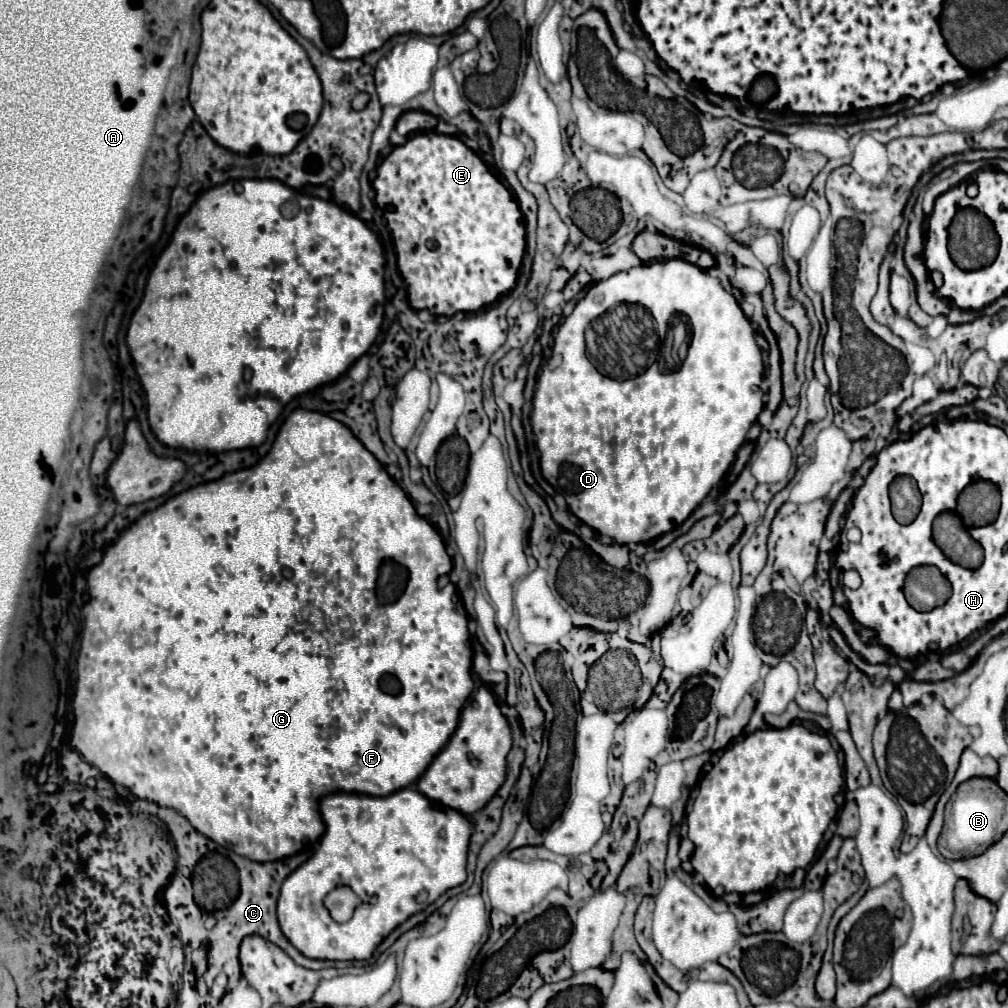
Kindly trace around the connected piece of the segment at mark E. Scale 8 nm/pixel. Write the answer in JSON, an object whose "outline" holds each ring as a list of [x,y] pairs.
{"outline":[[[425,132],[425,134],[411,136],[403,146],[397,146],[381,162],[381,166],[377,168],[377,178],[373,182],[373,188],[377,192],[375,204],[383,210],[383,216],[393,232],[393,242],[395,242],[395,250],[397,250],[397,266],[409,286],[409,304],[415,310],[429,310],[431,314],[437,314],[437,316],[453,316],[455,312],[473,312],[473,310],[479,310],[481,306],[495,302],[501,294],[507,294],[515,286],[521,258],[525,252],[525,218],[523,218],[515,198],[509,194],[509,190],[489,172],[485,162],[471,148],[467,148],[461,140],[457,140],[453,136],[437,134],[437,132]]]}

